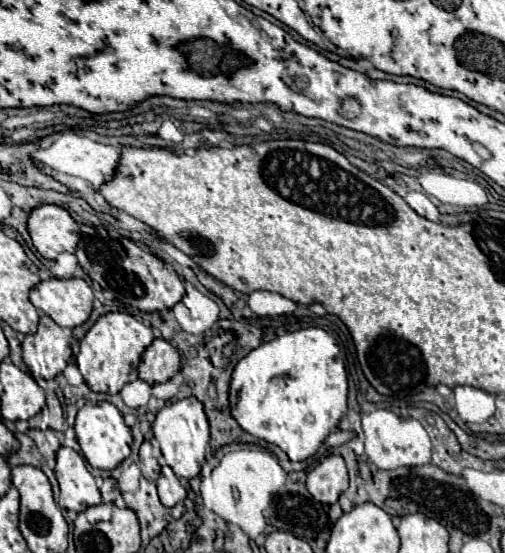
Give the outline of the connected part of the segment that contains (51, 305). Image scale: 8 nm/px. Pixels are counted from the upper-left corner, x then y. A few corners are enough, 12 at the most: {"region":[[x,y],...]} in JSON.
{"region":[[50,278],[30,290],[34,308],[62,328],[92,312],[82,278]]}

